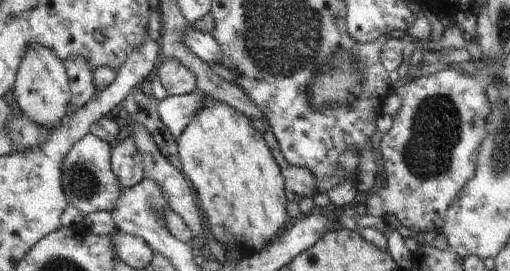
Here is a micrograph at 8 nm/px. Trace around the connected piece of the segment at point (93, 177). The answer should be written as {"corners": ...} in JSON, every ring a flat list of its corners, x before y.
{"corners":[[90,133,88,137,77,141,63,161,63,179,65,194,69,204,75,205,87,216,96,212,111,212,120,200,124,188,112,169,112,149,109,143]]}

